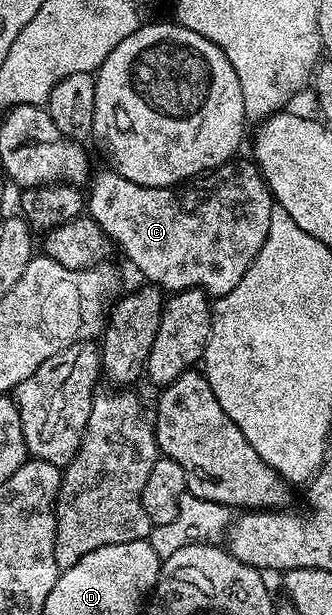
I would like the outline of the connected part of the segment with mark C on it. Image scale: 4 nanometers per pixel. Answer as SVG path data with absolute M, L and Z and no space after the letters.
M232 161L225 163L222 167L217 167L214 171L204 174L202 177L196 177L188 182L173 187L146 187L145 185L137 185L137 181L129 181L129 177L121 177L113 170L104 169L100 175L98 172L98 174L90 180L89 188L91 187L91 192L88 190L85 195L85 211L86 214L90 215L93 221L97 221L97 225L101 225L101 229L110 237L112 244L114 244L118 250L119 247L123 250L124 257L147 278L144 280L146 280L148 284L162 287L164 292L167 293L199 287L202 291L206 291L208 296L218 297L229 293L229 289L234 289L237 285L237 281L241 281L241 277L245 277L249 265L253 265L257 253L261 253L261 245L265 245L265 241L269 237L269 217L271 216L273 206L271 190L267 188L263 174L259 171L258 163L254 161L248 161L248 163L239 162L240 161Z

